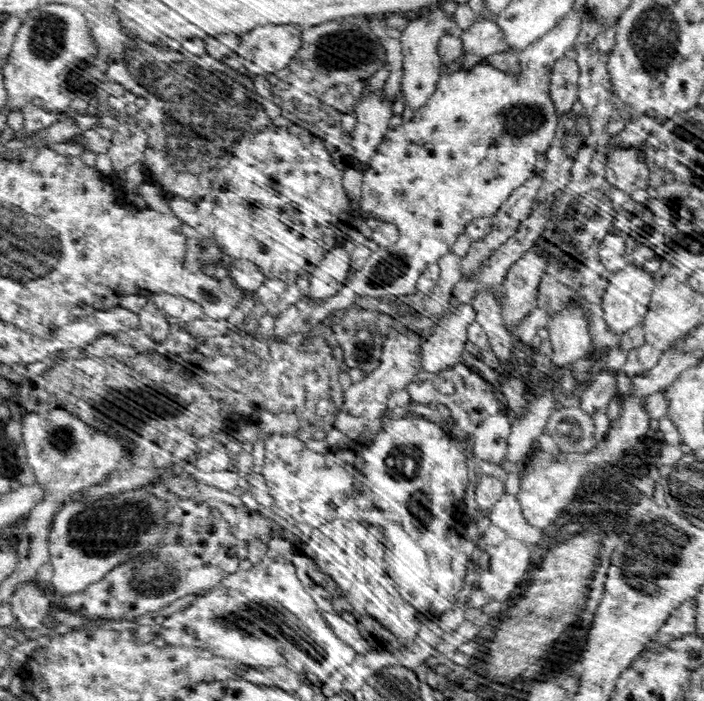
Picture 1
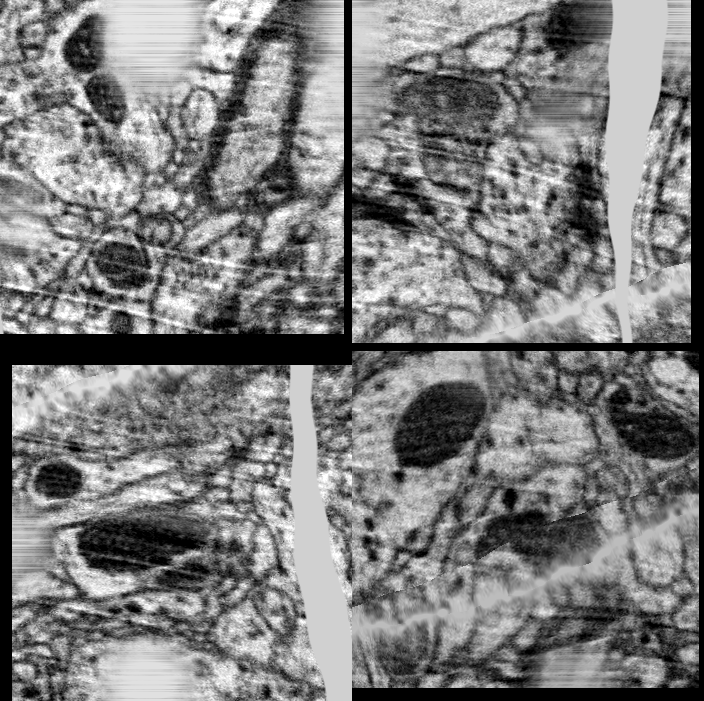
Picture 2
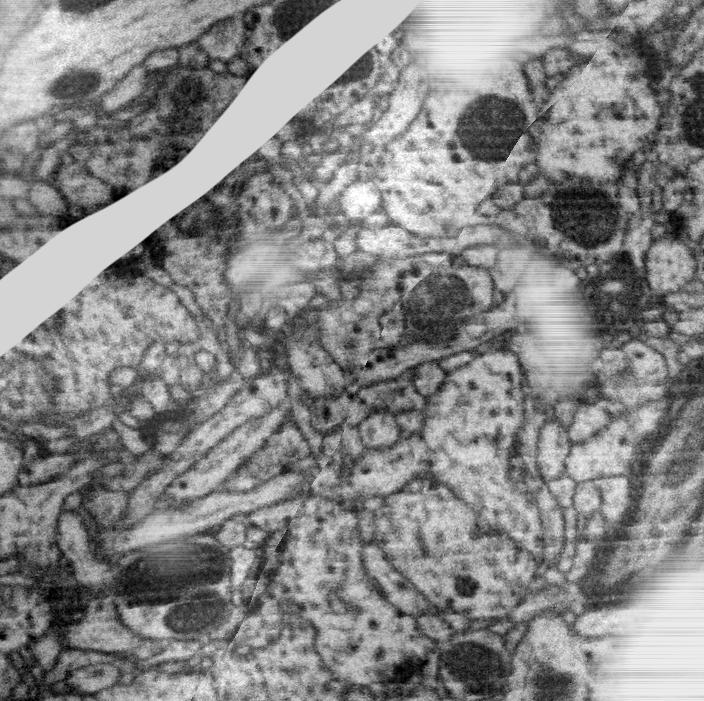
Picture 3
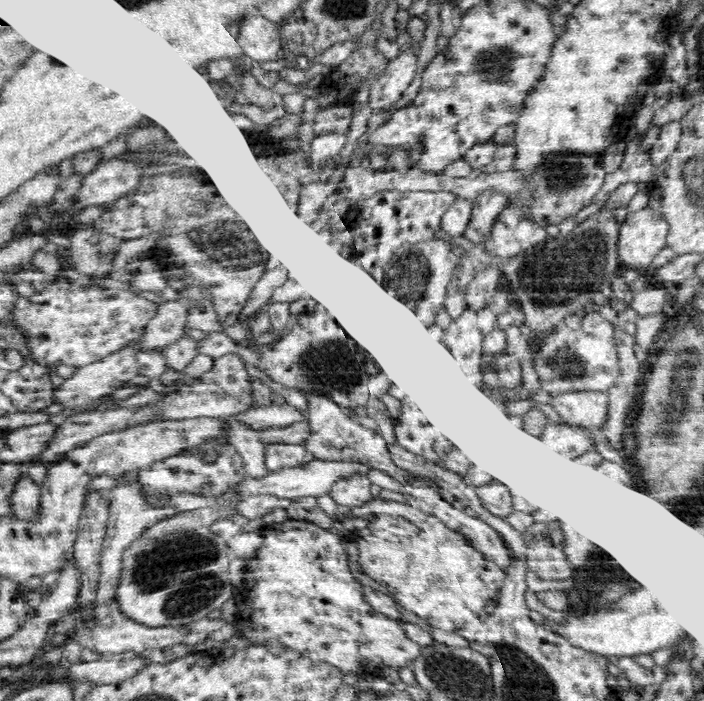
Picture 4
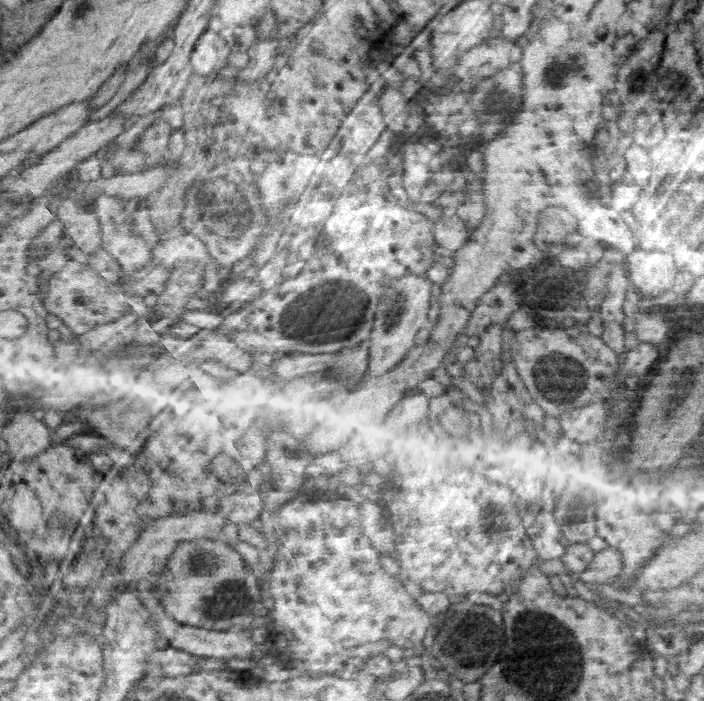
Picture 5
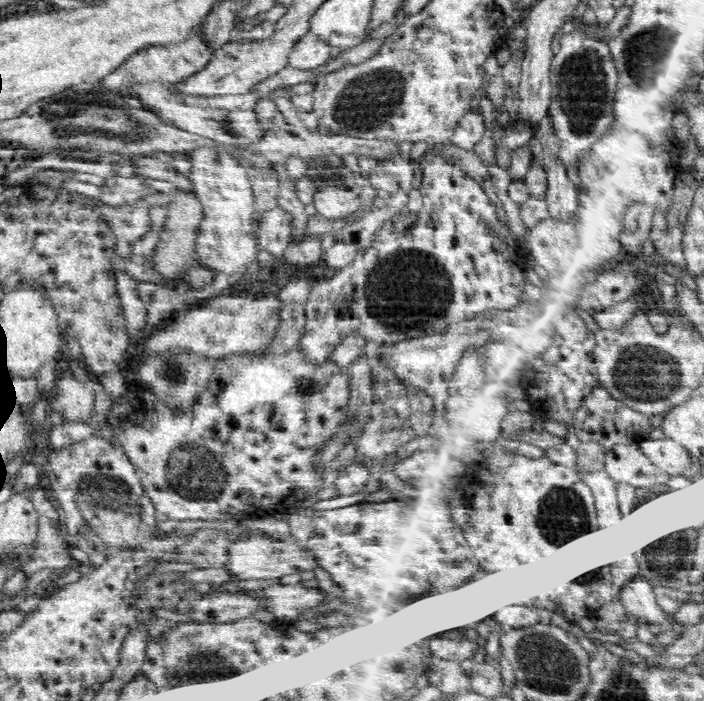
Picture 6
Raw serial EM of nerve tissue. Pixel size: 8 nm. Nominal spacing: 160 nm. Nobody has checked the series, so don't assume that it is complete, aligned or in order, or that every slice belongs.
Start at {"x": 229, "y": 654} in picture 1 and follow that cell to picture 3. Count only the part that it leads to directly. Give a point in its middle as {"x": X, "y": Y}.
{"x": 319, "y": 577}

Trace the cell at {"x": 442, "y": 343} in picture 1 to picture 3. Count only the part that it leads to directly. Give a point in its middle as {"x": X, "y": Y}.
{"x": 507, "y": 276}

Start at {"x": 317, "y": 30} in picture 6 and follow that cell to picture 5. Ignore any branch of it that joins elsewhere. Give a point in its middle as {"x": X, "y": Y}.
{"x": 238, "y": 12}

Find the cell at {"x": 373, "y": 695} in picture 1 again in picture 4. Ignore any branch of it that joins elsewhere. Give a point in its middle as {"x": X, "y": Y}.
{"x": 456, "y": 680}

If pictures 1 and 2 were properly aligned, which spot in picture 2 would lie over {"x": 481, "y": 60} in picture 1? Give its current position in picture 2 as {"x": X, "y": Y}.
{"x": 397, "y": 361}

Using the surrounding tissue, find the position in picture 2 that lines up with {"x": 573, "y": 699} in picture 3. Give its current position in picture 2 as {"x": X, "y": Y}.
{"x": 216, "y": 293}

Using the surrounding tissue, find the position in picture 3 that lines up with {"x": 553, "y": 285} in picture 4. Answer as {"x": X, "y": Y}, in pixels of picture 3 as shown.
{"x": 591, "y": 318}

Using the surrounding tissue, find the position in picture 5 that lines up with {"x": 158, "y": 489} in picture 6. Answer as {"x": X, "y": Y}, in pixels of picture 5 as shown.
{"x": 116, "y": 501}

